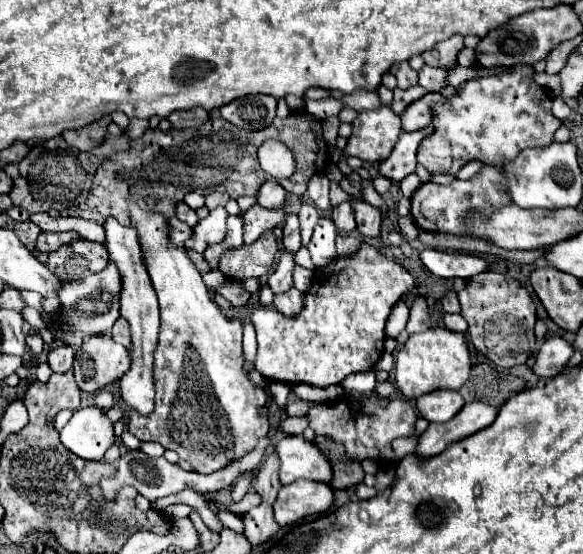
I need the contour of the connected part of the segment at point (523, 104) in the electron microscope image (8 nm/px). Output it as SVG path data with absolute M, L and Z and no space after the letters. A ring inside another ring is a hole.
M517 65L507 75L491 75L481 79L469 79L461 85L459 95L451 97L449 103L437 105L433 127L435 133L425 137L417 151L417 161L429 173L457 173L467 161L479 159L489 165L505 165L513 161L527 147L547 147L553 143L553 133L559 129L561 121L551 113L553 95L549 95L543 87L535 85L531 77L535 75L531 65Z

